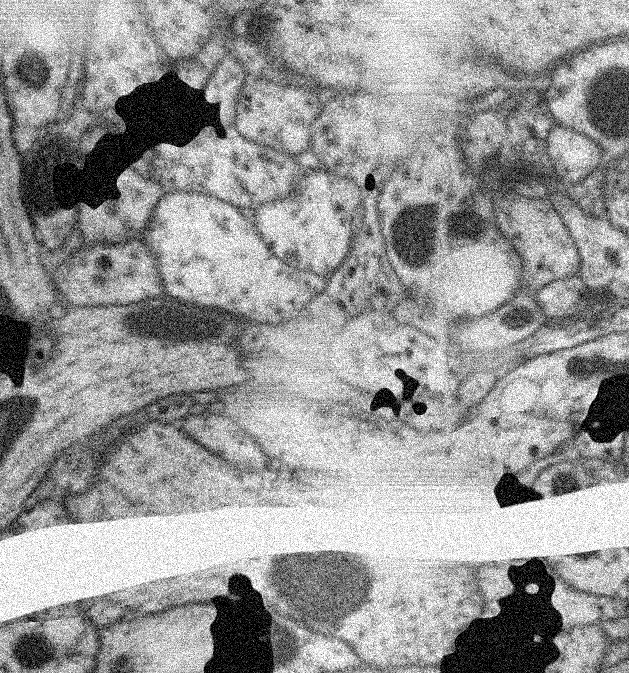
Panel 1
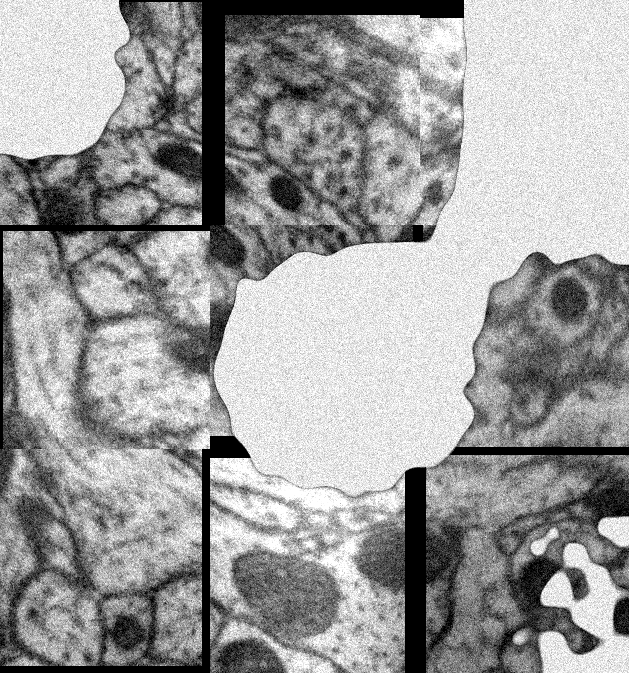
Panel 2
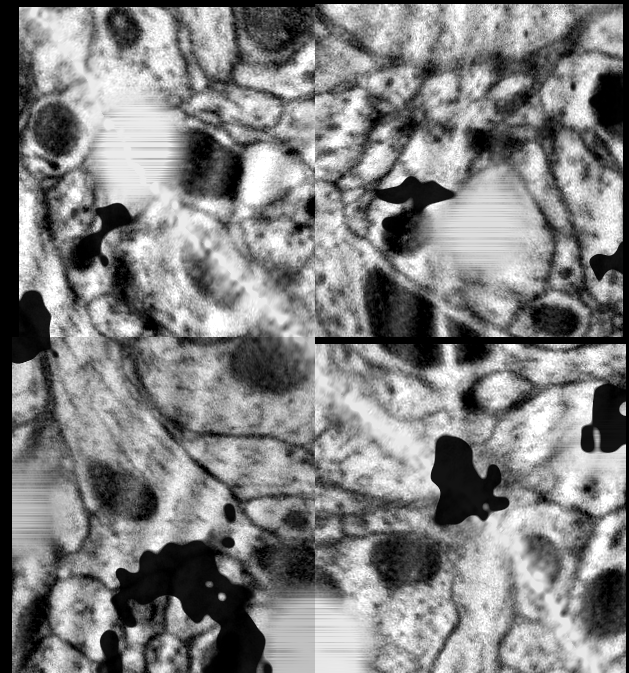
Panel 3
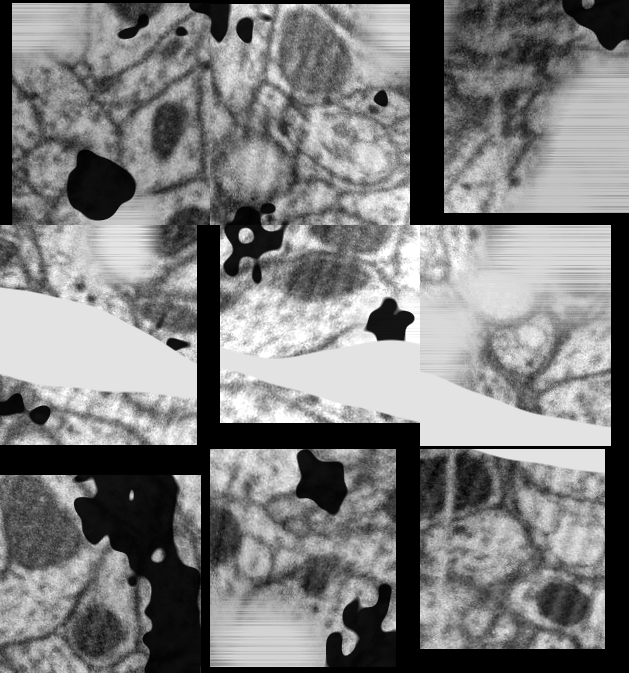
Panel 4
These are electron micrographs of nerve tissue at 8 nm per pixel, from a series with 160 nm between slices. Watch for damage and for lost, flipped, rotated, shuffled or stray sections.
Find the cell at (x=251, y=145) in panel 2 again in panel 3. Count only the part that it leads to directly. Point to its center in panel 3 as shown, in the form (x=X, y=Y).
(x=242, y=106)

